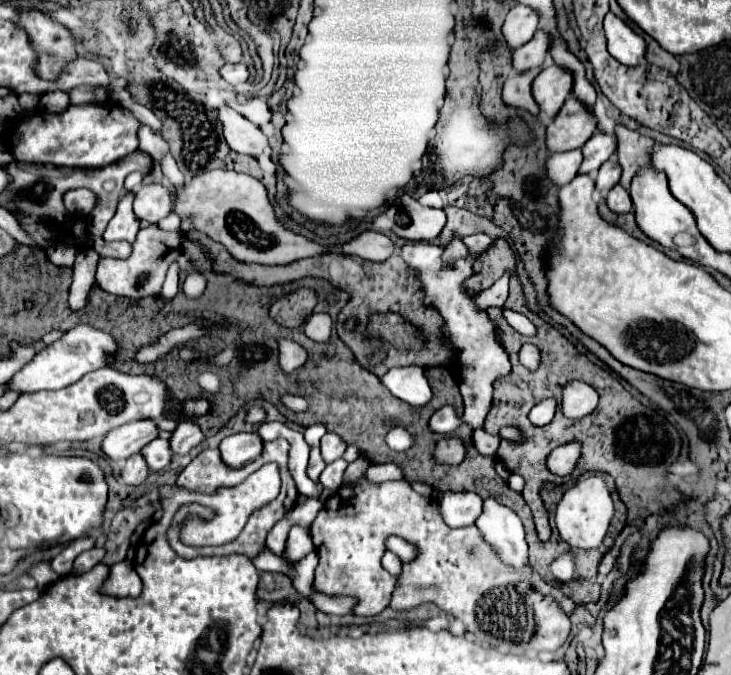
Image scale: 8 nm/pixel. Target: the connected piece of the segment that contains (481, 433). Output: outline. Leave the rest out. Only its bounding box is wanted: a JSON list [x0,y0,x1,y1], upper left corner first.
[473,428,499,456]

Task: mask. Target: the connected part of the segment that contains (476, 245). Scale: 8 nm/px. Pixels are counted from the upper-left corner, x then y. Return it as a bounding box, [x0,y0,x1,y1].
[401,234,511,407]

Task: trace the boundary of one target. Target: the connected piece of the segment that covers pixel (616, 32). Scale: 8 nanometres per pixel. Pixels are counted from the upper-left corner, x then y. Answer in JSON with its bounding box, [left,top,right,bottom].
[605,10,645,66]

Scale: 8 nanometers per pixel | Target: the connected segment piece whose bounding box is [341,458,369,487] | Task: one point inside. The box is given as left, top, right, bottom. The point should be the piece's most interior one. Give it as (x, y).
(356, 470)

